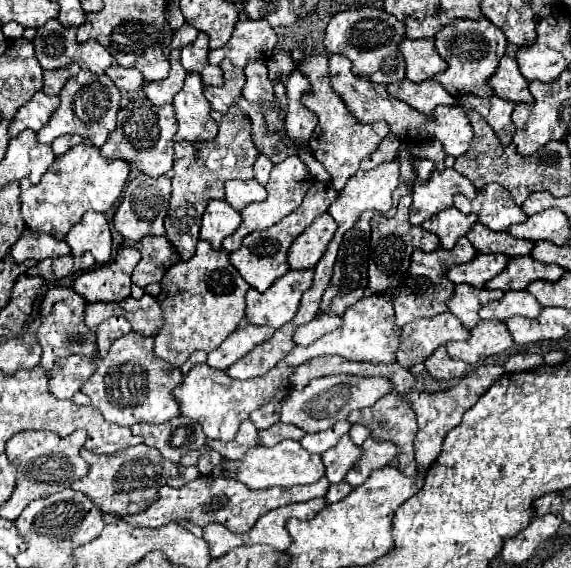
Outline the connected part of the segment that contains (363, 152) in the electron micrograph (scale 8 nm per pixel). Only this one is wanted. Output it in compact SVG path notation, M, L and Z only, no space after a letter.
M311 56L311 58L303 60L303 62L299 62L299 70L309 78L309 82L313 86L313 92L303 96L303 104L311 112L315 112L317 118L319 118L317 128L315 128L315 132L309 138L309 146L313 150L313 156L331 174L331 184L339 192L339 190L343 190L347 180L359 170L359 162L363 158L367 158L371 152L375 152L379 142L391 130L383 122L375 122L375 124L365 124L363 126L359 120L355 120L355 116L351 116L351 112L347 112L347 106L343 106L343 100L339 100L339 96L335 96L335 90L331 88L327 56Z

